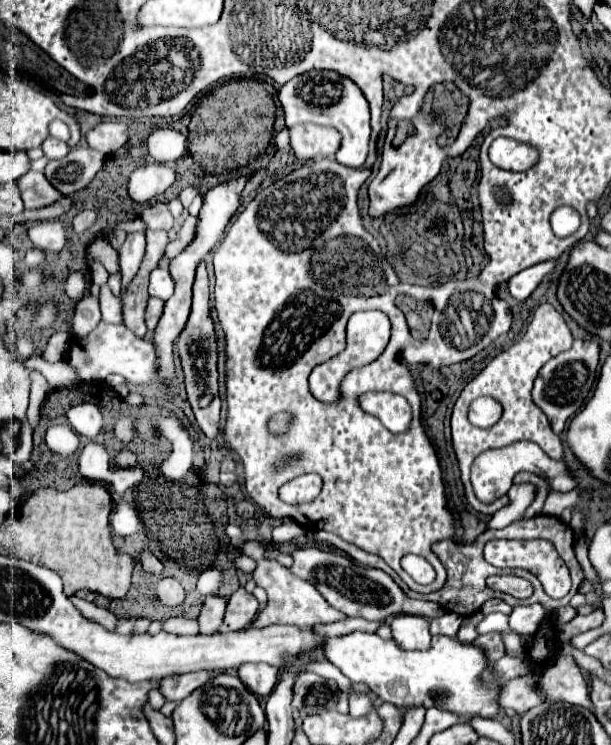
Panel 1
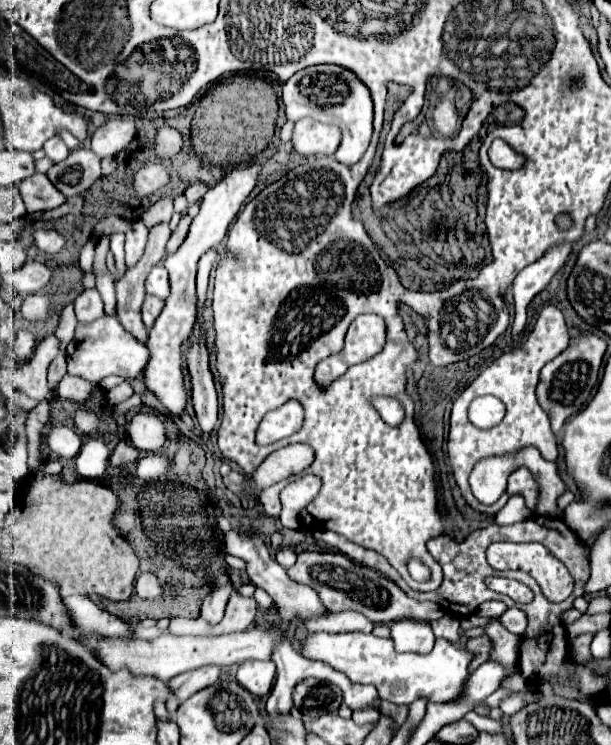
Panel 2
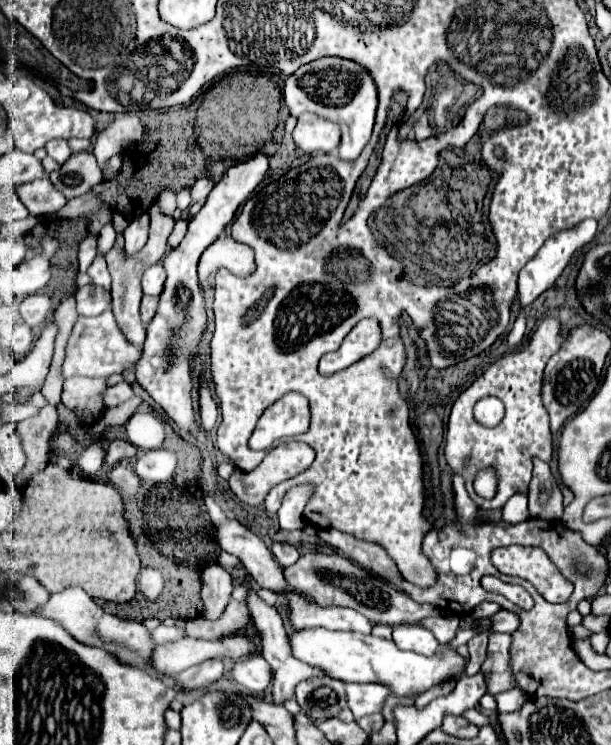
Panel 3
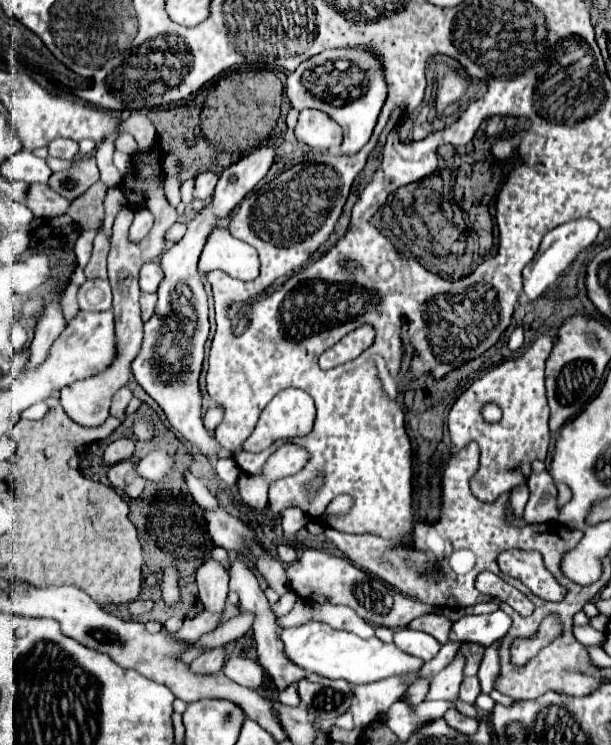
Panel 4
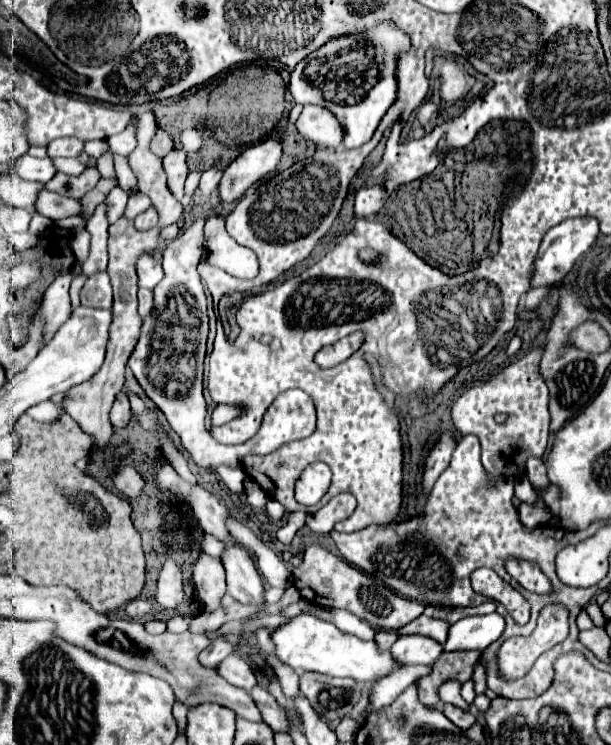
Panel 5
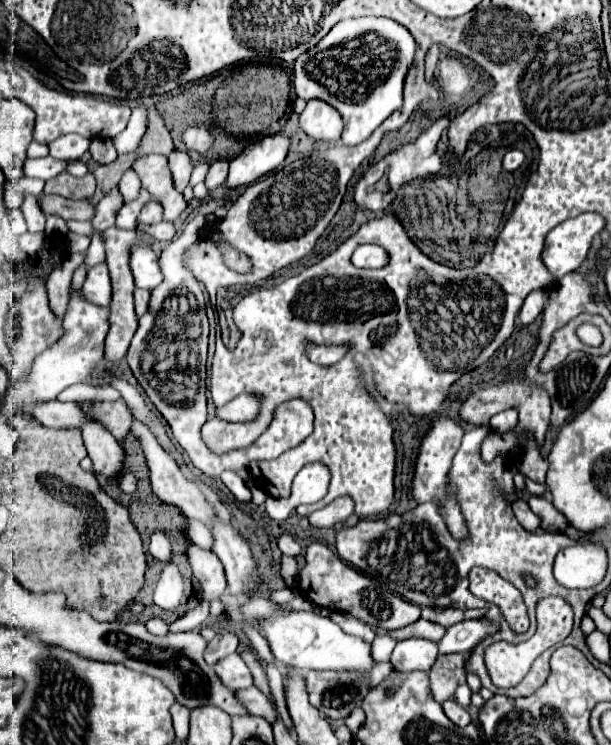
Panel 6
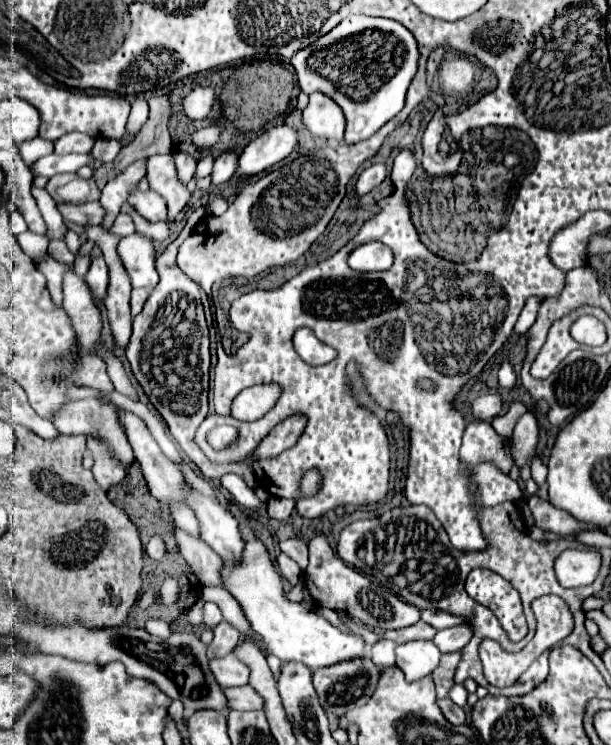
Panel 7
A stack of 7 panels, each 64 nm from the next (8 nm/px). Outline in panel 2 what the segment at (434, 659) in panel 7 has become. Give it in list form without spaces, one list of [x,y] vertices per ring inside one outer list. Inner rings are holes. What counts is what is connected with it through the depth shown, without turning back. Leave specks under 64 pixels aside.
[[[396,620],[390,624],[392,640],[398,652],[430,652],[434,648],[434,632],[424,620]]]

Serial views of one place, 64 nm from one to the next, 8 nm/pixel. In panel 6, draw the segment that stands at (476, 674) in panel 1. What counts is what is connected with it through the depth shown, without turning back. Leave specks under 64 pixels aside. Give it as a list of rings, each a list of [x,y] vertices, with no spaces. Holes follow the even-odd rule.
[[[284,612],[262,618],[264,636],[272,648],[272,654],[284,666],[300,670],[334,670],[334,672],[360,672],[366,674],[374,666],[370,644],[358,636],[346,634],[332,620],[314,612]]]

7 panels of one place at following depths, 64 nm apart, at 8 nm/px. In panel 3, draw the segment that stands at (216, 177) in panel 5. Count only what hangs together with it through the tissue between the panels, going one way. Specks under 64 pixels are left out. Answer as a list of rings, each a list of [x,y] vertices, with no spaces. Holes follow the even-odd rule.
[[[200,178],[194,182],[194,186],[190,188],[190,196],[192,196],[192,202],[204,202],[208,192],[214,188],[214,182],[210,178]]]

